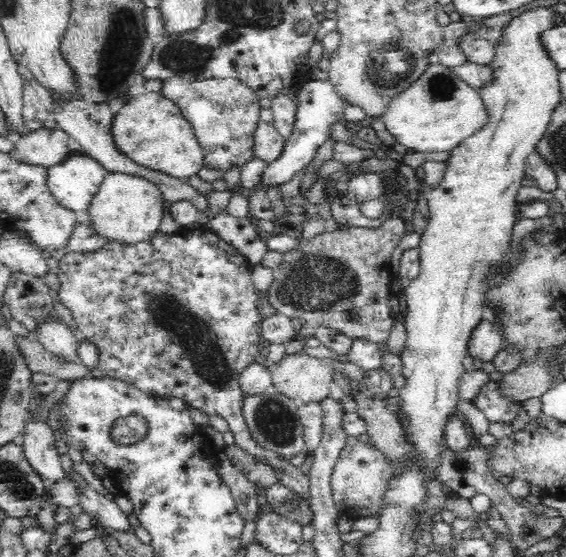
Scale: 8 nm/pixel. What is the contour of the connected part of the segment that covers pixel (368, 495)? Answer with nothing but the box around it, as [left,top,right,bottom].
[331,436,391,523]

